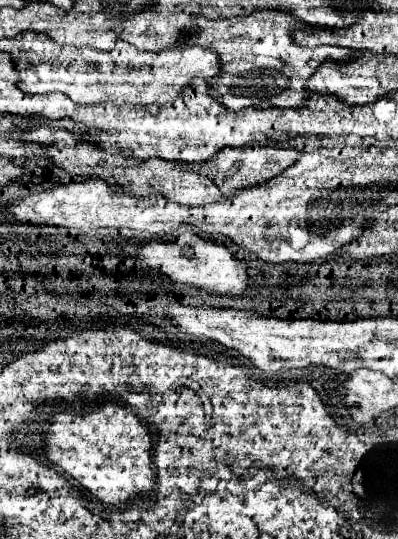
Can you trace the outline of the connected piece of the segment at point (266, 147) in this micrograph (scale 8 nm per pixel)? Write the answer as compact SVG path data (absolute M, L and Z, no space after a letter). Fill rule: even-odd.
M303 129L301 132L268 130L262 133L262 136L270 140L271 143L252 143L252 147L238 147L238 149L226 147L224 151L218 151L212 159L208 159L208 163L198 165L198 173L202 173L204 177L210 177L218 185L222 195L230 195L232 191L242 189L242 187L252 187L256 183L270 179L270 177L276 177L282 169L296 163L296 149L280 147L278 144L301 134L308 133Z

